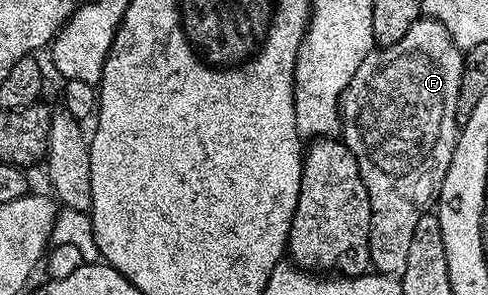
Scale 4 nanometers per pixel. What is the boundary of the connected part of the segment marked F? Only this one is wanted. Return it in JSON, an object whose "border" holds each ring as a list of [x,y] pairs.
{"border":[[[421,16],[411,25],[409,32],[397,40],[397,44],[384,46],[371,51],[365,60],[361,60],[361,68],[353,75],[353,80],[343,89],[339,97],[339,116],[341,119],[341,141],[353,152],[357,160],[357,168],[361,168],[361,180],[365,180],[365,188],[369,192],[371,205],[371,227],[369,228],[369,256],[374,273],[388,278],[399,278],[405,272],[405,264],[409,264],[409,243],[413,241],[413,231],[417,228],[417,220],[428,213],[438,203],[441,184],[445,180],[445,172],[449,172],[449,160],[453,160],[455,142],[459,138],[461,123],[457,120],[457,92],[461,88],[461,72],[463,71],[464,51],[449,36],[447,29],[435,18]]]}

